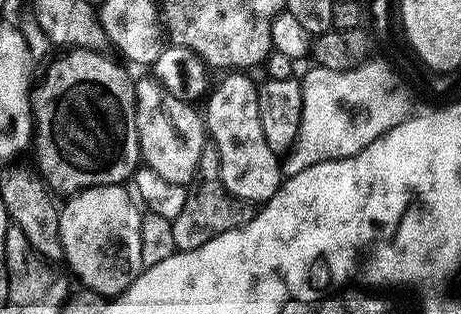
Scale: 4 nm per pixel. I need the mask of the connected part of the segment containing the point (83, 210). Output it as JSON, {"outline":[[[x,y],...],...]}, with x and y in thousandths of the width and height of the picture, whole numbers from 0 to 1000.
{"outline":[[[265,589],[204,592],[148,627],[139,640],[143,650],[130,659],[128,758],[134,764],[139,825],[176,892],[174,901],[210,930],[221,949],[243,949],[267,933],[315,854],[306,828],[310,682],[295,634],[271,602],[275,599]]]}

